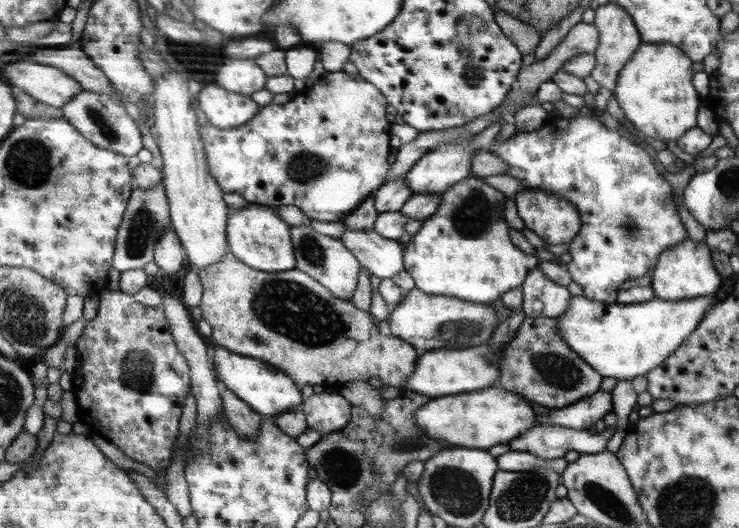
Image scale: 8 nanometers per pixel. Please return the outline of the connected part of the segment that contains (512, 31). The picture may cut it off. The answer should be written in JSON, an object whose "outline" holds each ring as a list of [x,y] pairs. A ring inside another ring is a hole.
{"outline":[[[502,10],[494,12],[494,15],[495,21],[500,26],[500,29],[519,47],[519,51],[524,56],[536,52],[536,47],[538,47],[541,40],[536,28],[525,24],[521,19],[514,18]]]}

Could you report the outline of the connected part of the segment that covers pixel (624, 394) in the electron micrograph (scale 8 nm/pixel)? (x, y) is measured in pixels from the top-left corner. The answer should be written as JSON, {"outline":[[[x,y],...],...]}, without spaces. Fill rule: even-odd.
{"outline":[[[620,380],[610,392],[612,397],[613,412],[617,416],[615,431],[612,432],[607,442],[606,451],[617,453],[622,446],[622,441],[628,434],[634,420],[639,419],[639,415],[632,411],[632,407],[637,403],[638,394],[634,392],[634,387],[630,380]]]}

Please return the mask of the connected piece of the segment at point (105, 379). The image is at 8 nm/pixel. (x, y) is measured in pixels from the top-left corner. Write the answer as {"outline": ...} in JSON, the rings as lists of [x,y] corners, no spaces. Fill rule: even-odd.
{"outline":[[[107,288],[101,293],[100,306],[95,318],[89,320],[84,327],[82,335],[75,342],[77,352],[77,362],[72,373],[73,384],[71,391],[76,396],[77,407],[81,420],[85,421],[89,434],[98,434],[115,444],[127,457],[141,465],[149,466],[158,472],[160,469],[167,469],[170,466],[170,458],[172,458],[173,444],[178,437],[178,420],[182,414],[182,406],[184,406],[184,398],[191,389],[191,374],[189,364],[184,355],[176,348],[174,337],[170,330],[170,323],[166,320],[162,307],[146,308],[142,306],[136,299],[123,291]]]}

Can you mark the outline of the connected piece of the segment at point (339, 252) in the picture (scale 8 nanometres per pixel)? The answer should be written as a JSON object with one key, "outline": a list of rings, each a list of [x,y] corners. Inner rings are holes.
{"outline":[[[290,226],[290,231],[295,247],[296,269],[302,269],[308,273],[308,276],[315,277],[334,296],[350,301],[357,287],[357,276],[362,269],[357,258],[342,244],[340,239],[322,235],[312,226]]]}

